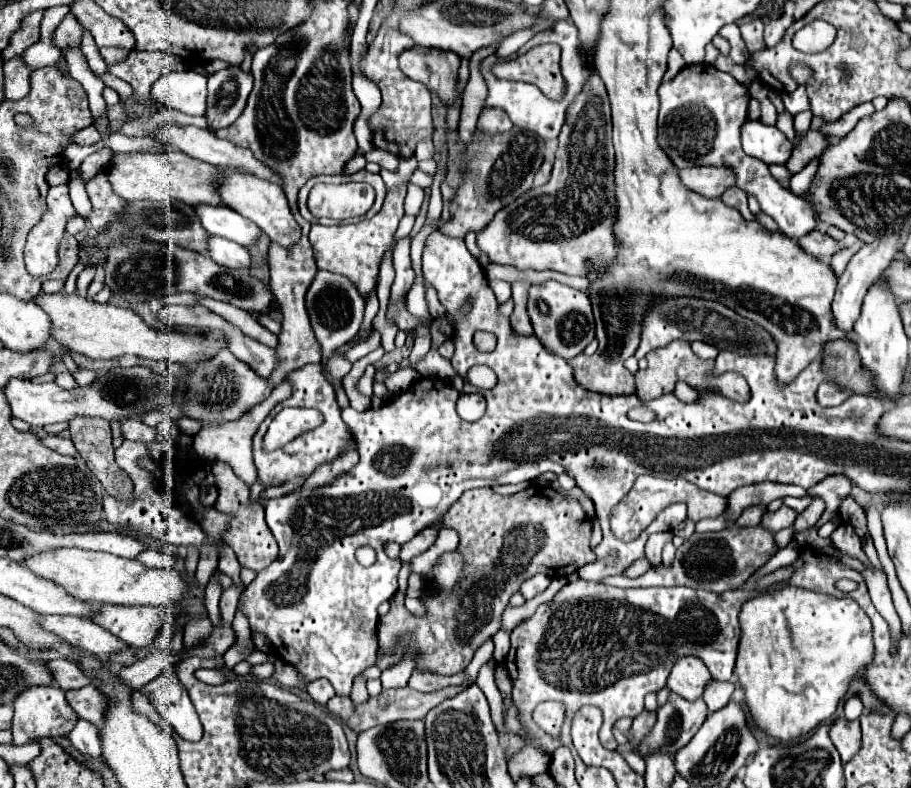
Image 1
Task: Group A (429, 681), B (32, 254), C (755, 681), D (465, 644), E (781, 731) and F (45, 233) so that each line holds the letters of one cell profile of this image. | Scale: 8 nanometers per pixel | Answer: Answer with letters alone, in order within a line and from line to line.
A
B F
C E
D

